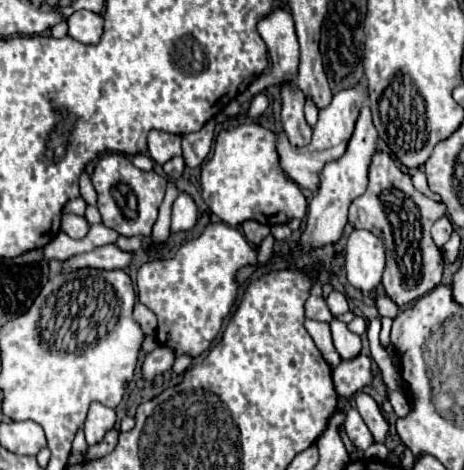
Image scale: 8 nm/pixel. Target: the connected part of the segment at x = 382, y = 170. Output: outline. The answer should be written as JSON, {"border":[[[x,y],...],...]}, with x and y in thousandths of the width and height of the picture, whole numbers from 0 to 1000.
{"border":[[[810,326],[802,338],[802,355],[797,355],[797,389],[784,415],[776,415],[772,423],[763,423],[763,432],[754,436],[754,457],[750,457],[750,474],[763,487],[789,487],[797,496],[806,496],[810,504],[823,509],[828,530],[832,530],[832,572],[828,572],[828,589],[823,589],[823,606],[832,628],[858,649],[879,649],[897,636],[905,636],[909,628],[927,623],[935,611],[948,606],[953,598],[953,564],[957,564],[957,547],[953,534],[935,521],[931,504],[927,504],[927,483],[940,466],[948,466],[961,453],[957,432],[940,432],[931,423],[922,423],[918,415],[901,411],[888,394],[888,381],[879,368],[862,364],[862,355],[828,326]]]}

